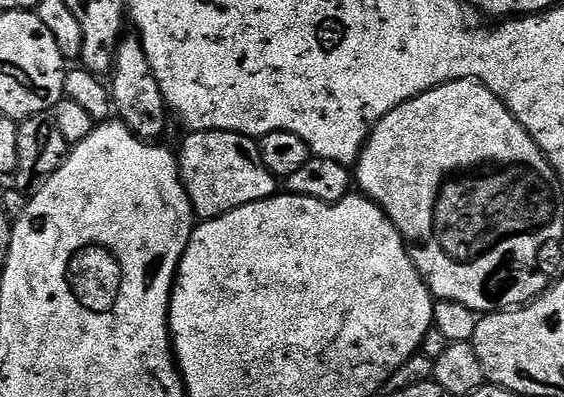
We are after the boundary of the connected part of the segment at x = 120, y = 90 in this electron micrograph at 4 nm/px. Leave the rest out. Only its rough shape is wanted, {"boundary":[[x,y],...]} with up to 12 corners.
{"boundary":[[138,35],[115,51],[109,91],[118,119],[148,142],[169,109]]}

